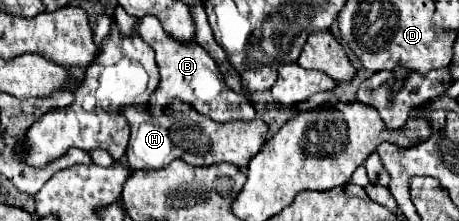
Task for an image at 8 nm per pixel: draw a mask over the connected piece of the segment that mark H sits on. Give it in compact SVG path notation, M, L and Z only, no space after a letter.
M173 99L171 103L165 105L161 117L151 117L149 115L149 103L137 103L133 107L123 107L121 113L127 117L127 123L131 127L131 139L127 147L127 161L131 169L159 169L167 167L173 159L183 159L191 165L197 167L207 167L213 163L233 163L237 167L247 167L251 157L263 147L265 135L267 135L267 125L263 119L251 119L251 121L227 121L227 123L217 123L201 113L195 111L195 107L183 103L181 99Z

